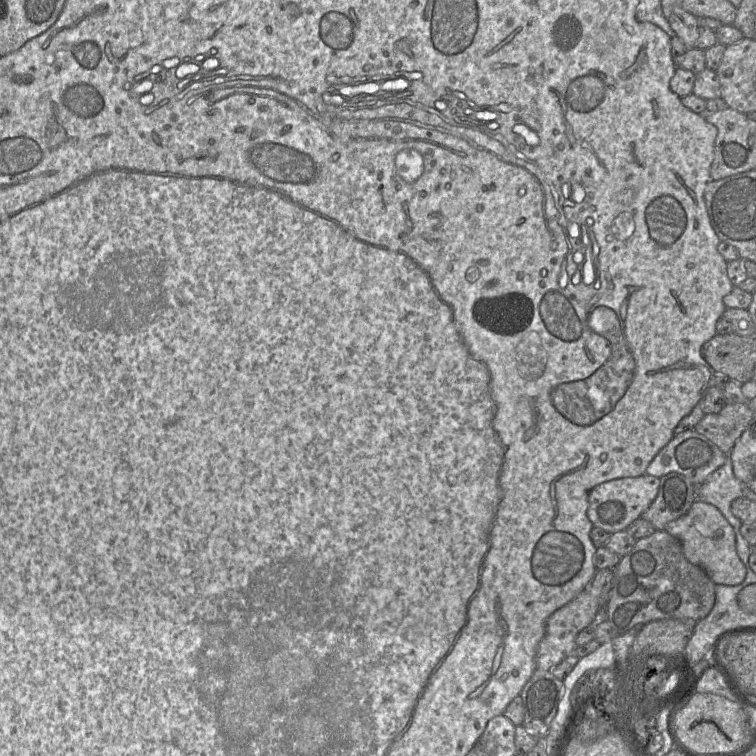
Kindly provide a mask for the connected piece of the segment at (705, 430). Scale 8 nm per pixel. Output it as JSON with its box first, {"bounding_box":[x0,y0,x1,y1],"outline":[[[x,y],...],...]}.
{"bounding_box":[693,403,753,454],"outline":[[[726,403],[718,413],[705,414],[693,430],[728,454],[752,417],[753,411],[748,404]]]}

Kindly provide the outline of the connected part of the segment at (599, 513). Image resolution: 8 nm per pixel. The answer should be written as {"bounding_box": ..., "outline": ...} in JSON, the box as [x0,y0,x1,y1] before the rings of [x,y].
{"bounding_box":[587,474,659,534],"outline":[[[648,474],[603,482],[589,491],[587,517],[593,526],[609,534],[625,530],[651,505],[658,493],[658,488],[659,478]]]}

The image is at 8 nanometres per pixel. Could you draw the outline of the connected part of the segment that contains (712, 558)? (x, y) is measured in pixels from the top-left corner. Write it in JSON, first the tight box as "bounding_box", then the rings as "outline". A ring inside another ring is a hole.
{"bounding_box":[664,500,748,585],"outline":[[[696,500],[686,514],[667,523],[664,531],[679,540],[685,558],[702,568],[713,583],[736,585],[745,579],[748,567],[737,555],[735,531],[715,506]]]}

